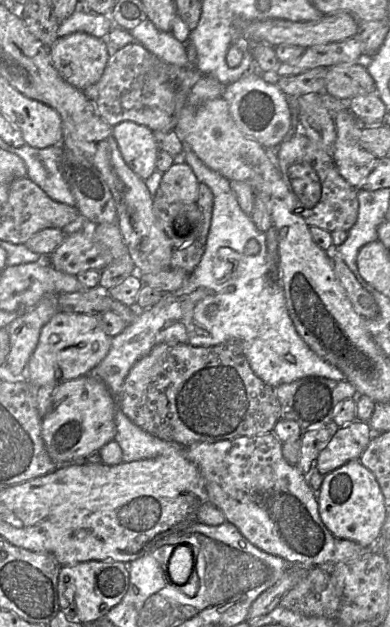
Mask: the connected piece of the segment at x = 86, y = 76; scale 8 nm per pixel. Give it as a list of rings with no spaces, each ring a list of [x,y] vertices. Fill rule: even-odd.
[[[74,32],[58,37],[49,53],[60,76],[72,86],[84,90],[101,78],[110,57],[110,48],[105,38]]]

